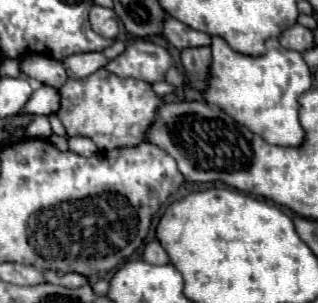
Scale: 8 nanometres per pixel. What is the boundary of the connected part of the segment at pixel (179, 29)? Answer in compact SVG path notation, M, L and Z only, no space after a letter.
M164 18L164 26L162 26L162 38L182 50L182 48L188 48L188 46L208 46L210 44L210 36L204 34L204 32L196 32L192 28L188 28L186 24L182 24L180 20L176 18Z

